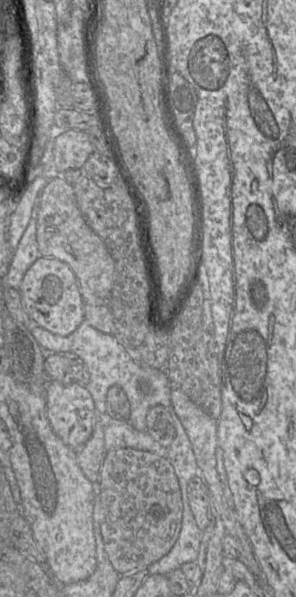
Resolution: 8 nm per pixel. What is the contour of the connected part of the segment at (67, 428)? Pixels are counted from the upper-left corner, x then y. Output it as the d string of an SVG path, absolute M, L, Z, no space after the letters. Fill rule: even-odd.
M49 380L45 389L45 400L47 417L54 433L72 449L80 449L90 438L99 415L86 386L77 382L63 385Z

